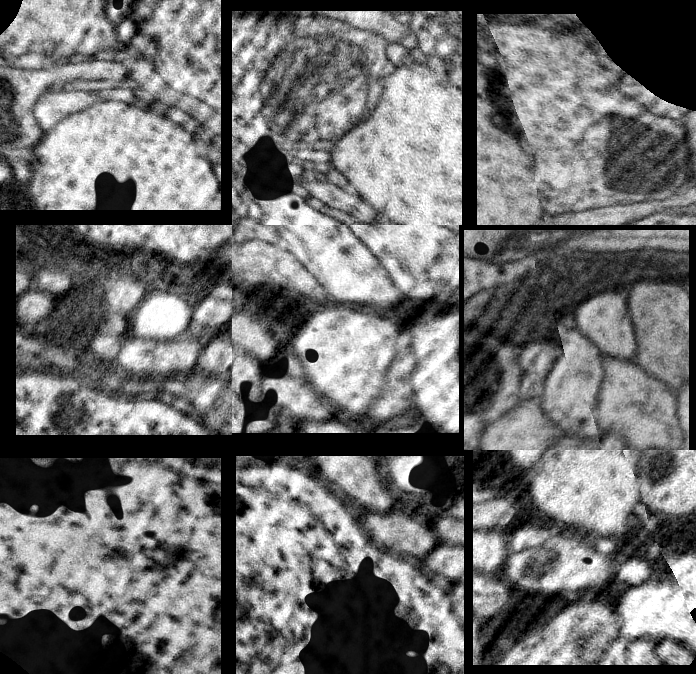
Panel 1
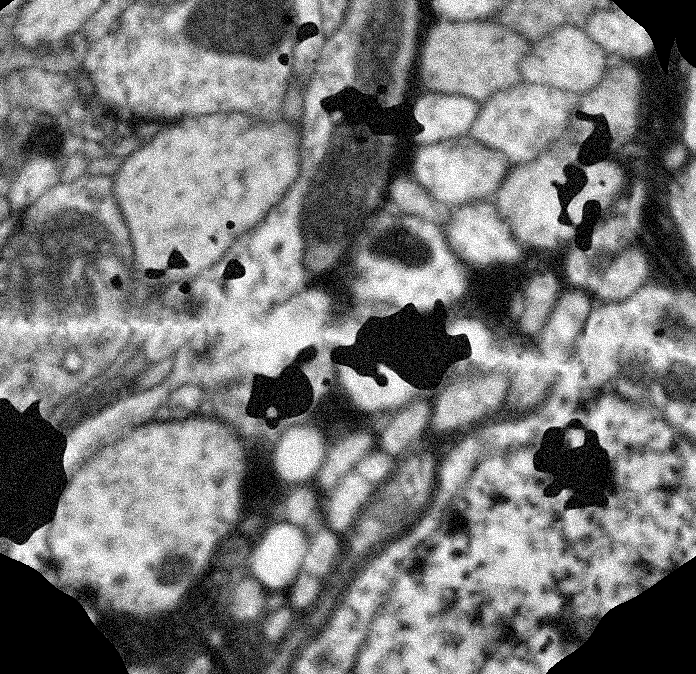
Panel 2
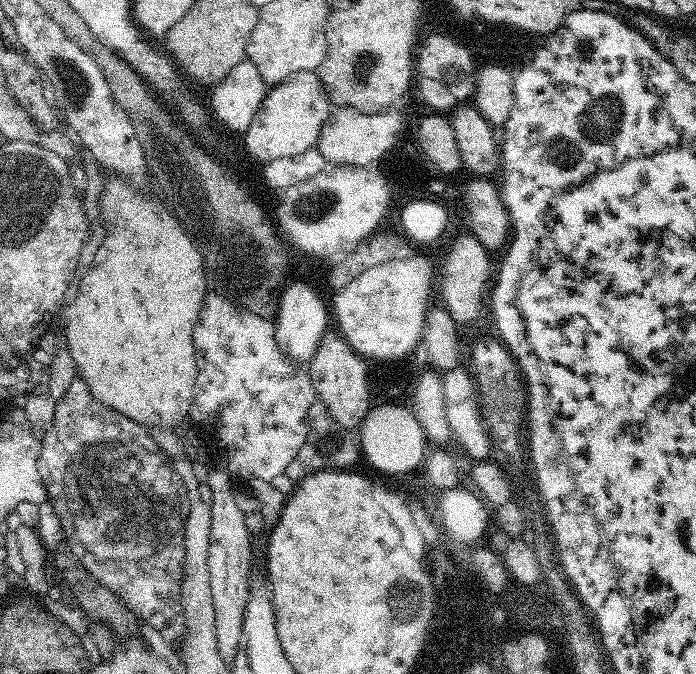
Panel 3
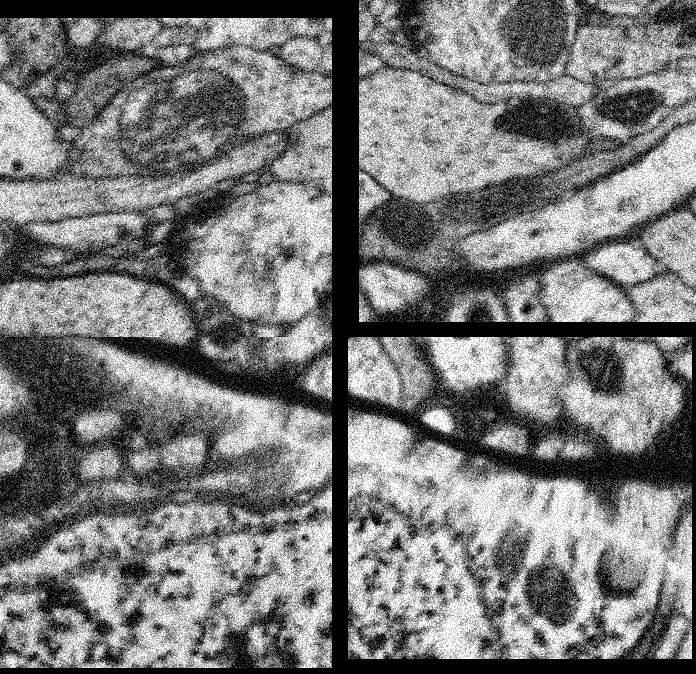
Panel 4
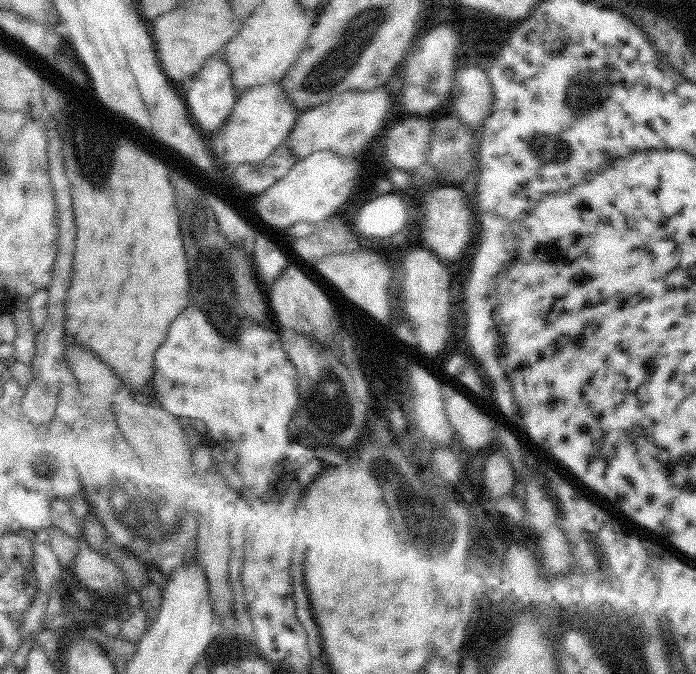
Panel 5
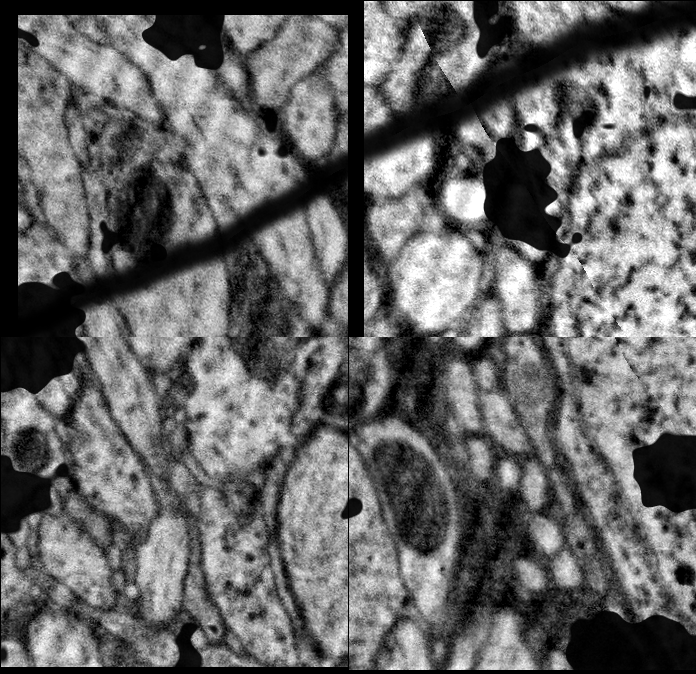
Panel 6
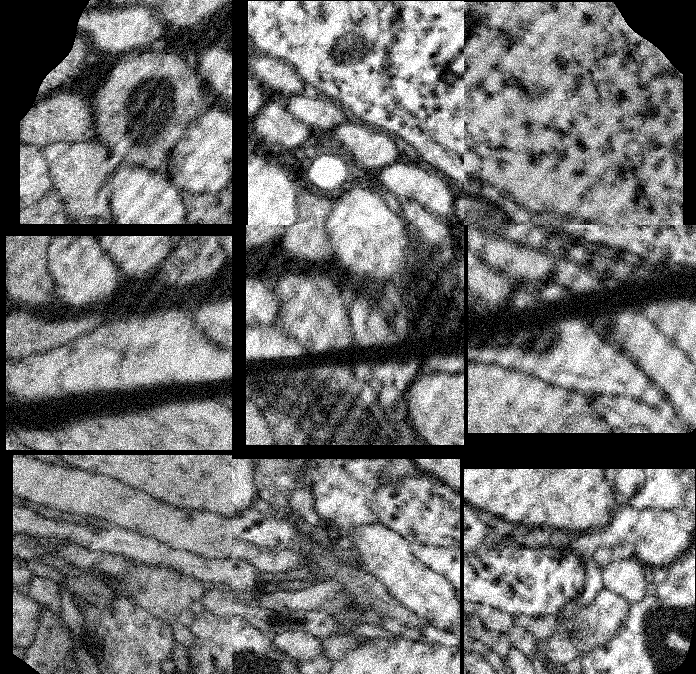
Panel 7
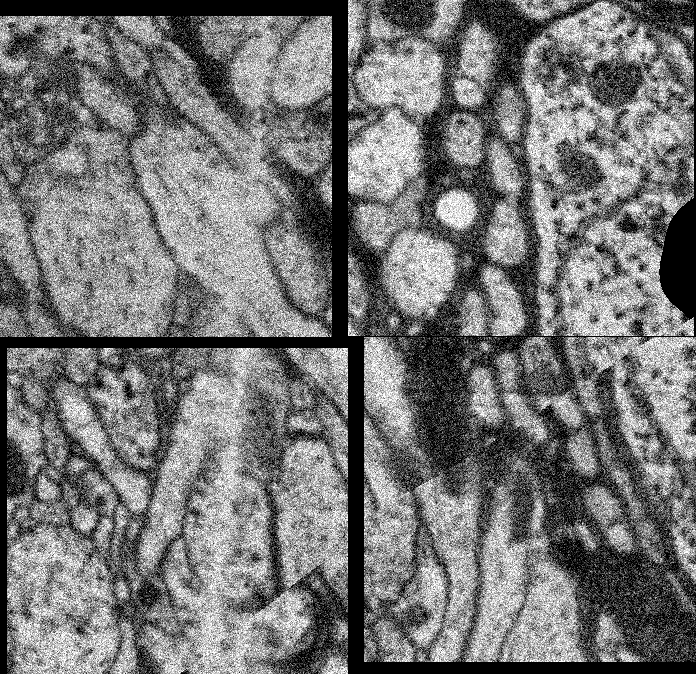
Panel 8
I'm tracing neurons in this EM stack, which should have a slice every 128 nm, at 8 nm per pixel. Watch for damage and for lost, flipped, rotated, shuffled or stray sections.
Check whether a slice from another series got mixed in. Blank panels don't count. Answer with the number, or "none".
none

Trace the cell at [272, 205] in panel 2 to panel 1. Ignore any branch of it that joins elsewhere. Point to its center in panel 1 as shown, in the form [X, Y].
[434, 168]

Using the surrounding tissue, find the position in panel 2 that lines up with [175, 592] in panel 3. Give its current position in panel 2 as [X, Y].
[45, 379]

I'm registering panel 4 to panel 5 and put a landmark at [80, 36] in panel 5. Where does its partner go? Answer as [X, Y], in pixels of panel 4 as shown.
[663, 152]

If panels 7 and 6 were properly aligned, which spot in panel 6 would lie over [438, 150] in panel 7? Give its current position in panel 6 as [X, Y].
[582, 298]

